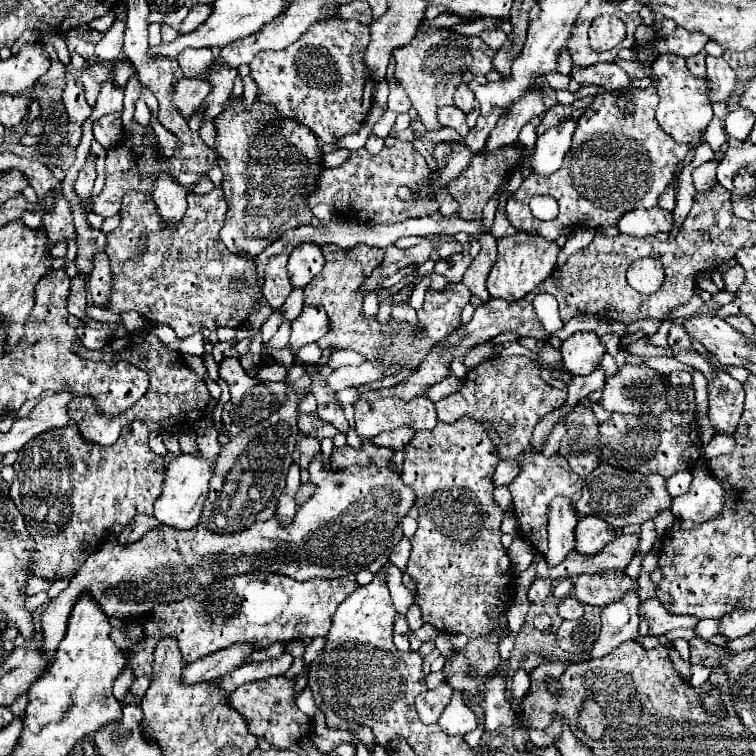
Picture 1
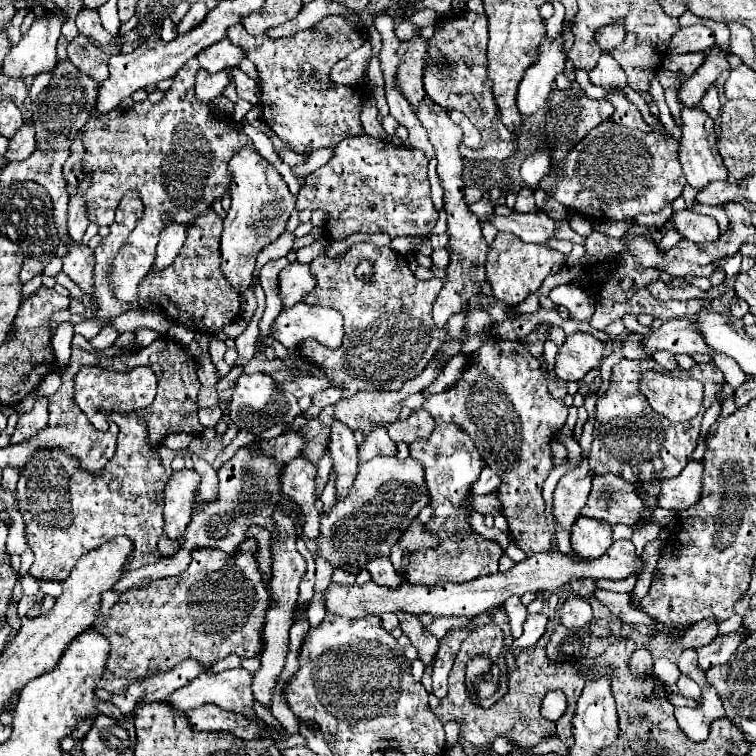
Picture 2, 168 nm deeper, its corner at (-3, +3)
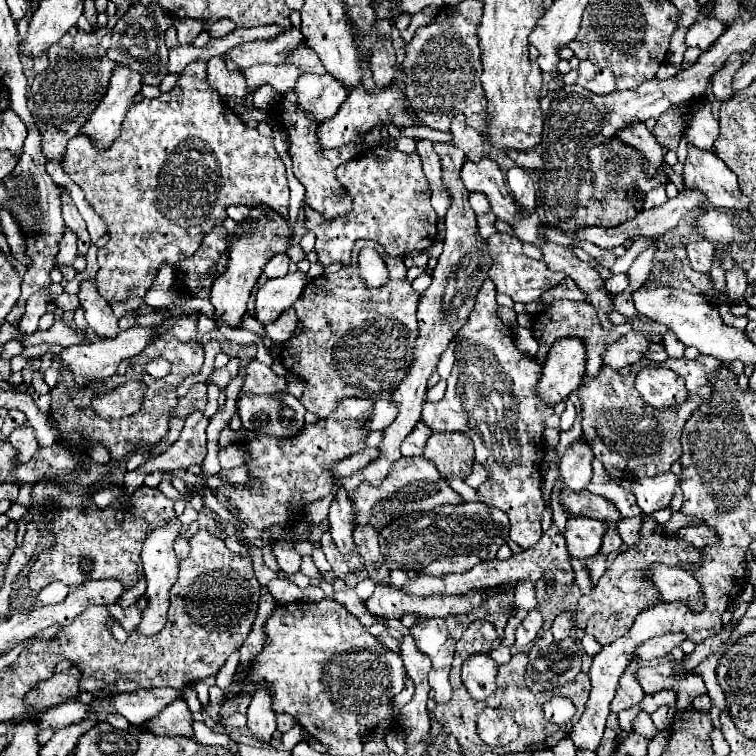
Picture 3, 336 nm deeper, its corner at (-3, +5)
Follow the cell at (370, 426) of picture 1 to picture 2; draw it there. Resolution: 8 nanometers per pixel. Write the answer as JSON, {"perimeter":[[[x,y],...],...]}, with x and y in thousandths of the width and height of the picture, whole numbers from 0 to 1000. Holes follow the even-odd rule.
{"perimeter":[[[549,542],[541,556],[512,563],[512,571],[515,571],[515,579],[520,579],[520,585],[544,587],[552,579],[565,579],[573,571],[573,566],[575,566],[573,553],[567,553],[562,542]]]}

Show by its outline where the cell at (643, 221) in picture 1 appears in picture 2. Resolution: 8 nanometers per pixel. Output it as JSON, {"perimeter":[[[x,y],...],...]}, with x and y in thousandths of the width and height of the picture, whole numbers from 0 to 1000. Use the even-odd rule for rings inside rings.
{"perimeter":[[[901,278],[888,286],[888,294],[914,320],[946,320],[951,315],[951,296],[943,286],[930,286],[914,278]]]}

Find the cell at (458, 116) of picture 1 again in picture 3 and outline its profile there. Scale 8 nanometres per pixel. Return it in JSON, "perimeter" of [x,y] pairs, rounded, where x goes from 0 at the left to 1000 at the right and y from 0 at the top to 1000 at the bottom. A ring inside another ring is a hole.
{"perimeter":[[[615,153],[599,156],[597,177],[599,177],[599,190],[607,193],[623,214],[639,209],[639,180],[615,164]]]}

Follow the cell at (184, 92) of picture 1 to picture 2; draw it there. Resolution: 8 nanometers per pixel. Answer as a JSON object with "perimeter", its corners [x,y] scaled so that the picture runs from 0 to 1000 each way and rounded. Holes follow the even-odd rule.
{"perimeter":[[[263,93],[261,106],[258,106],[258,124],[261,124],[261,130],[266,130],[266,135],[279,135],[284,127],[295,124],[300,111],[303,111],[300,95],[276,98],[271,93]]]}

